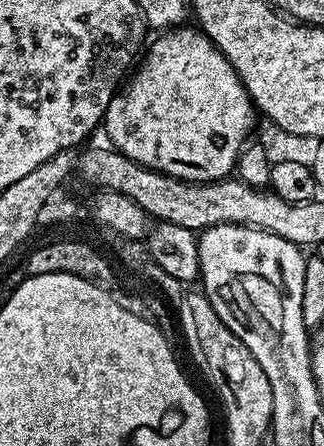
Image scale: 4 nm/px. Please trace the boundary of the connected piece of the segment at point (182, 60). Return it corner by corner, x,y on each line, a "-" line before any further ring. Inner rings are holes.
172,28
166,32
160,33
159,38
151,47
146,47
145,53
142,55
141,61
134,67
133,73
122,83
121,89
111,98
109,108
103,114
101,123
102,129
107,129
106,141
110,143
114,149
122,152
125,156
129,156
129,160
133,160
137,164
141,164
150,170
157,172
165,172
174,178
180,178
186,182
222,182
236,169
239,152
243,149
248,141
251,129
255,126
255,118
257,119
257,111
255,105
252,104
247,89
241,84
241,80
237,76
237,72
229,64
229,60
225,60
225,56
221,51
208,40
206,34
198,28
192,30
183,30
184,28

